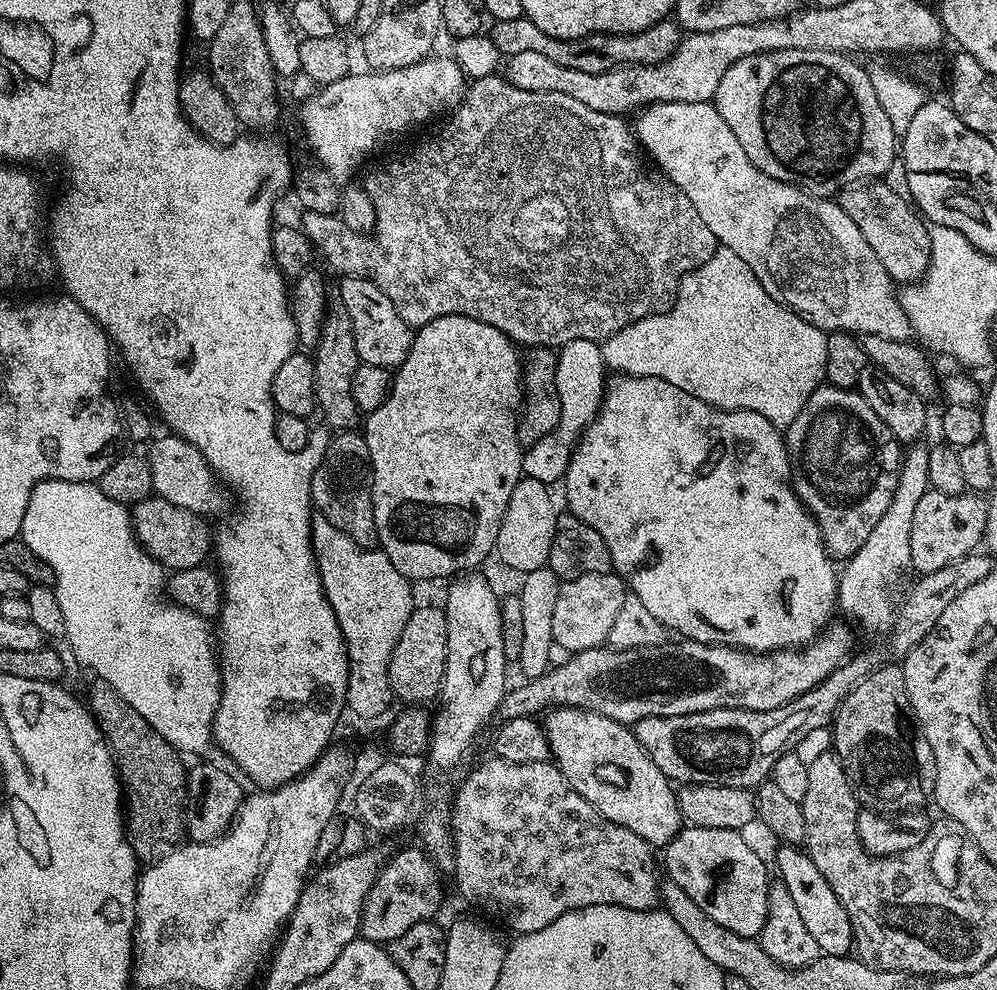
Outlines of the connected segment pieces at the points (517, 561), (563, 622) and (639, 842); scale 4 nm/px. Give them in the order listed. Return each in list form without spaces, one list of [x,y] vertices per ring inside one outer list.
[[[525,476],[514,486],[494,549],[497,558],[499,556],[509,571],[525,574],[547,565],[558,515],[550,492],[551,489],[546,484]]]
[[[615,571],[606,574],[586,574],[582,578],[565,580],[558,590],[553,618],[553,645],[571,654],[601,647],[610,634],[610,626],[618,619],[618,610],[626,595],[626,585]]]
[[[489,758],[485,764],[480,764],[464,781],[460,784],[460,789],[456,792],[456,801],[453,799],[450,804],[450,823],[452,825],[452,854],[454,857],[454,877],[456,876],[456,888],[464,895],[464,900],[468,904],[473,904],[476,908],[481,908],[485,912],[485,917],[493,921],[501,920],[508,928],[513,928],[513,933],[523,934],[525,932],[537,932],[550,922],[562,918],[562,914],[571,912],[573,908],[585,908],[586,906],[602,906],[603,904],[613,904],[622,906],[630,910],[642,910],[643,912],[655,909],[660,898],[661,877],[656,877],[658,872],[658,860],[652,857],[653,845],[648,844],[634,830],[626,830],[610,818],[606,818],[578,790],[566,782],[562,770],[557,768],[555,763],[543,760],[542,762],[506,762]]]

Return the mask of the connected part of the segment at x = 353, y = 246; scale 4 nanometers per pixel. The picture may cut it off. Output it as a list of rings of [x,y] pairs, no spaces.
[[[497,74],[471,81],[458,107],[448,118],[440,136],[430,137],[401,164],[392,164],[388,168],[388,177],[384,180],[384,204],[382,200],[384,248],[378,241],[371,240],[371,235],[350,230],[350,226],[341,222],[339,215],[304,212],[302,216],[306,238],[310,238],[313,249],[319,255],[320,252],[324,255],[325,262],[334,271],[340,272],[341,277],[357,276],[374,282],[374,286],[378,286],[378,290],[382,290],[382,294],[394,302],[394,310],[398,310],[409,328],[415,330],[434,322],[434,318],[462,314],[502,330],[520,346],[528,344],[560,350],[575,340],[603,342],[642,318],[668,311],[676,302],[684,275],[710,262],[716,253],[718,241],[714,234],[710,234],[710,226],[702,222],[698,210],[694,210],[690,198],[679,192],[671,180],[640,173],[640,160],[636,157],[638,141],[624,116],[607,116],[605,112],[590,110],[586,102],[577,102],[575,98],[570,98],[570,94],[520,90],[503,75]]]

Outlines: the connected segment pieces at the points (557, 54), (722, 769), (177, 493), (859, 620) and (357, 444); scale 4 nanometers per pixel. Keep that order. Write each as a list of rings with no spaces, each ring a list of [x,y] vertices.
[[[527,18],[497,20],[491,26],[493,28],[490,29],[490,35],[494,46],[498,46],[501,57],[534,52],[550,58],[550,62],[557,66],[570,66],[570,70],[586,70],[586,74],[602,74],[610,68],[619,68],[621,64],[657,64],[670,58],[670,54],[678,50],[682,39],[682,29],[672,18],[660,20],[654,26],[629,36],[599,32],[577,40],[550,38],[550,34],[542,34],[542,30],[538,30],[538,26],[534,26],[534,22]]]
[[[859,652],[833,670],[819,688],[774,710],[704,708],[700,712],[685,710],[680,716],[644,716],[634,725],[636,741],[664,777],[677,785],[717,784],[755,789],[771,777],[774,762],[778,762],[794,738],[829,727],[849,690],[881,667],[878,653]]]
[[[157,435],[146,448],[153,493],[166,498],[166,502],[174,502],[174,506],[182,506],[182,510],[190,510],[195,516],[213,518],[218,515],[224,508],[225,489],[204,455],[181,436],[164,435],[168,436]]]
[[[912,446],[907,449],[898,478],[898,486],[894,490],[894,498],[890,506],[886,506],[886,514],[878,518],[878,526],[870,530],[866,542],[852,556],[847,557],[845,568],[841,567],[836,582],[836,603],[839,611],[845,612],[847,619],[857,629],[864,632],[880,632],[886,634],[892,628],[896,617],[898,599],[896,591],[904,580],[904,575],[912,568],[910,558],[910,522],[914,522],[914,509],[918,507],[918,498],[929,492],[928,475],[926,474],[926,458],[928,448]]]
[[[340,430],[331,437],[321,465],[312,473],[312,503],[315,511],[331,525],[348,534],[363,548],[377,543],[372,501],[372,463],[363,435],[356,430]]]

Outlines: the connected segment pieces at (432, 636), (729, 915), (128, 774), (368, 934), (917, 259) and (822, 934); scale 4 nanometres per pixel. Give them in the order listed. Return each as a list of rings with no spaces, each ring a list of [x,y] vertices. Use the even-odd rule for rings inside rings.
[[[443,607],[413,609],[389,662],[389,684],[397,701],[405,700],[403,703],[408,706],[424,706],[427,700],[435,701],[439,697],[446,666],[447,637]]]
[[[695,826],[681,827],[680,832],[670,843],[663,845],[664,860],[662,856],[662,868],[668,871],[667,879],[673,884],[682,886],[682,890],[686,890],[686,894],[690,894],[695,904],[706,914],[710,914],[710,918],[714,918],[714,922],[718,922],[718,926],[726,926],[726,930],[734,930],[734,934],[739,936],[759,937],[760,931],[764,929],[766,922],[766,914],[768,913],[768,890],[770,887],[770,879],[768,880],[768,868],[764,865],[764,860],[743,840],[743,835],[734,830],[718,830],[717,828],[698,828]]]
[[[93,679],[88,688],[88,711],[102,730],[108,749],[116,761],[116,775],[120,778],[126,797],[126,835],[137,857],[144,858],[152,848],[172,846],[185,835],[184,814],[188,774],[181,753],[176,751],[130,702],[126,702],[110,686],[110,682]]]
[[[415,847],[404,848],[397,856],[389,855],[374,886],[370,886],[360,919],[360,936],[363,939],[387,946],[394,938],[402,938],[410,926],[423,920],[432,920],[439,910],[444,900],[444,888],[440,885],[442,873],[423,847]]]
[[[861,182],[839,193],[838,203],[846,214],[862,230],[862,238],[870,245],[870,250],[878,254],[878,262],[886,266],[890,278],[897,285],[907,286],[924,277],[930,262],[930,240],[928,224],[917,209],[903,195],[899,196],[888,182]]]
[[[784,844],[776,852],[776,868],[780,871],[779,883],[790,890],[790,898],[794,898],[798,906],[798,915],[806,930],[818,942],[818,950],[825,956],[847,956],[853,951],[852,924],[848,920],[842,902],[838,902],[838,894],[830,890],[830,882],[822,878],[822,870],[814,866],[807,851],[795,844]]]

